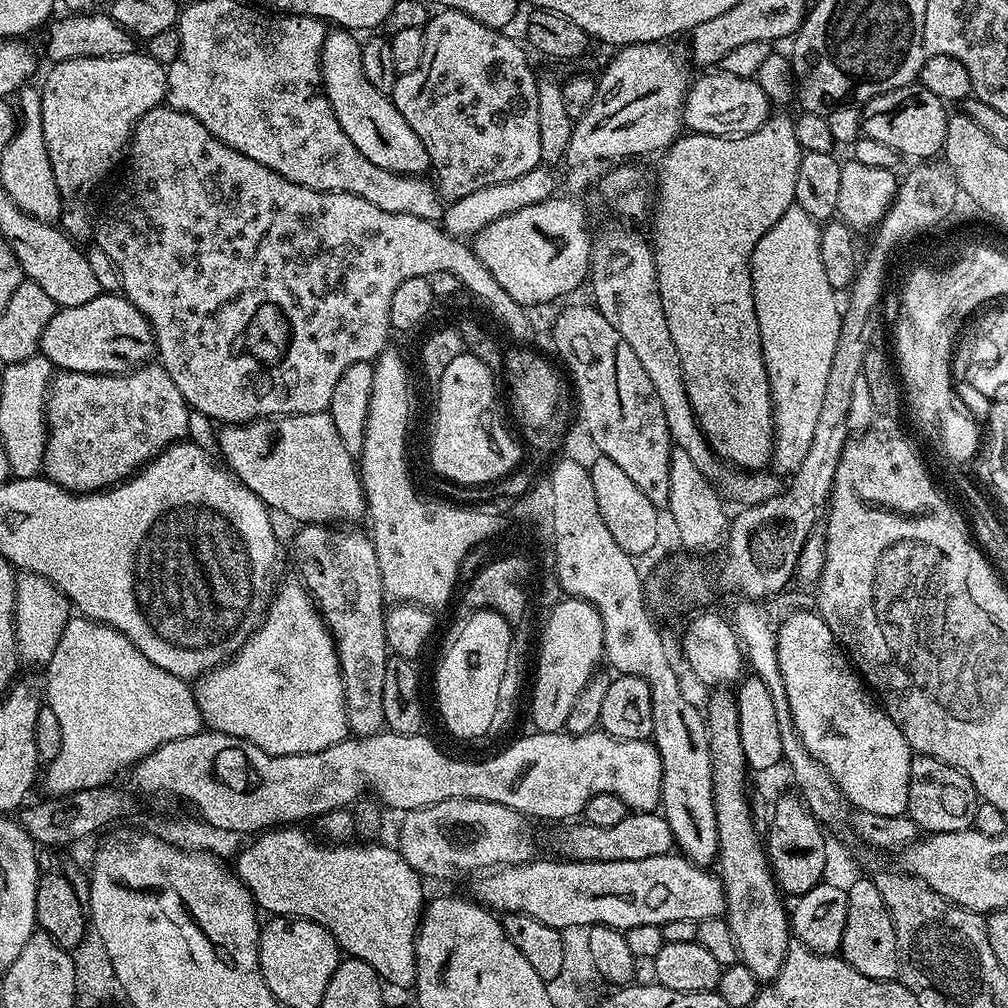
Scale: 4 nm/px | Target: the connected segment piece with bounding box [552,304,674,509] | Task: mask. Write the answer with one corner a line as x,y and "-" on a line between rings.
576,304
557,314
556,325
552,328
552,344
564,359
563,367
574,385
579,419
580,416
584,419
585,430
596,443
595,451
617,464
630,477
630,482
634,482
634,486
638,486
638,490
650,498
655,508
663,509
670,494
670,458
674,447
672,435
666,426
666,414
662,414
662,402
658,402
658,394
654,394
654,386
650,378
646,378
646,370
642,370
626,338
622,338
622,334
618,334
618,330
614,330
606,318
602,318
595,306
588,305
587,308
584,304

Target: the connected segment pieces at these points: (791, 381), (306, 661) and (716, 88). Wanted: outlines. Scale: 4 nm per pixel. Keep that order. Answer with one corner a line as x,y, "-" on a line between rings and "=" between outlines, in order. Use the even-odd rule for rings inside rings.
793,206
762,234
752,255
752,293
754,310
760,327
762,354
766,362
766,374
772,391
772,413
776,434
772,442
772,464
780,474
794,474
802,466
810,446
814,442
814,426
818,426
818,414
826,395
826,381
830,374
830,361
834,358
834,346
838,346
841,305
836,305
837,289
826,282
822,270
822,258
818,251
821,225
806,210
=
299,582
286,585
281,592
279,589
252,637
236,651
231,660
208,669
199,677
195,681
194,691
203,723
211,731
248,740
271,756
317,752
326,746
334,746
349,735
336,646
320,617
316,601
=
708,70
691,81
684,95
682,124
689,133
700,138
745,136
768,121
770,101
754,78
738,78
723,70

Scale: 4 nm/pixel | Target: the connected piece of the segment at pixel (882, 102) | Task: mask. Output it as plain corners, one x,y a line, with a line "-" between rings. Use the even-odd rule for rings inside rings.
913,82
890,90
886,94
878,94
873,100
867,101
862,108
862,132
863,135
874,138
874,142
890,146
890,150
899,152
901,157
913,156
913,161
924,162
943,153
949,115
945,101
940,100
938,94
930,94
930,90
926,90
918,82

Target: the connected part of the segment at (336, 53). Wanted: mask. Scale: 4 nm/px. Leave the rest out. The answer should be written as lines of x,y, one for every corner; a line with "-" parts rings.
332,31
325,35
320,51
320,78
324,95
346,138
358,146
366,162
374,162
374,166
382,166
382,170
397,172
400,176
419,177
424,171
427,173
430,165
422,138
410,130
410,122
398,114
398,106
394,106
392,99
384,96
382,90
374,90
362,74
361,41
355,40
351,31

